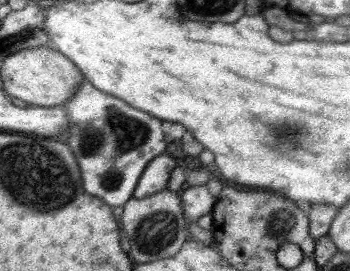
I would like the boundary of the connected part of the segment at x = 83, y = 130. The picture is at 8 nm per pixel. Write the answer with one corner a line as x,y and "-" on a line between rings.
84,80
64,104
68,133
62,137
72,148
84,180
84,190
110,206
124,206
133,197
147,164
167,148
162,121
127,102
98,90

